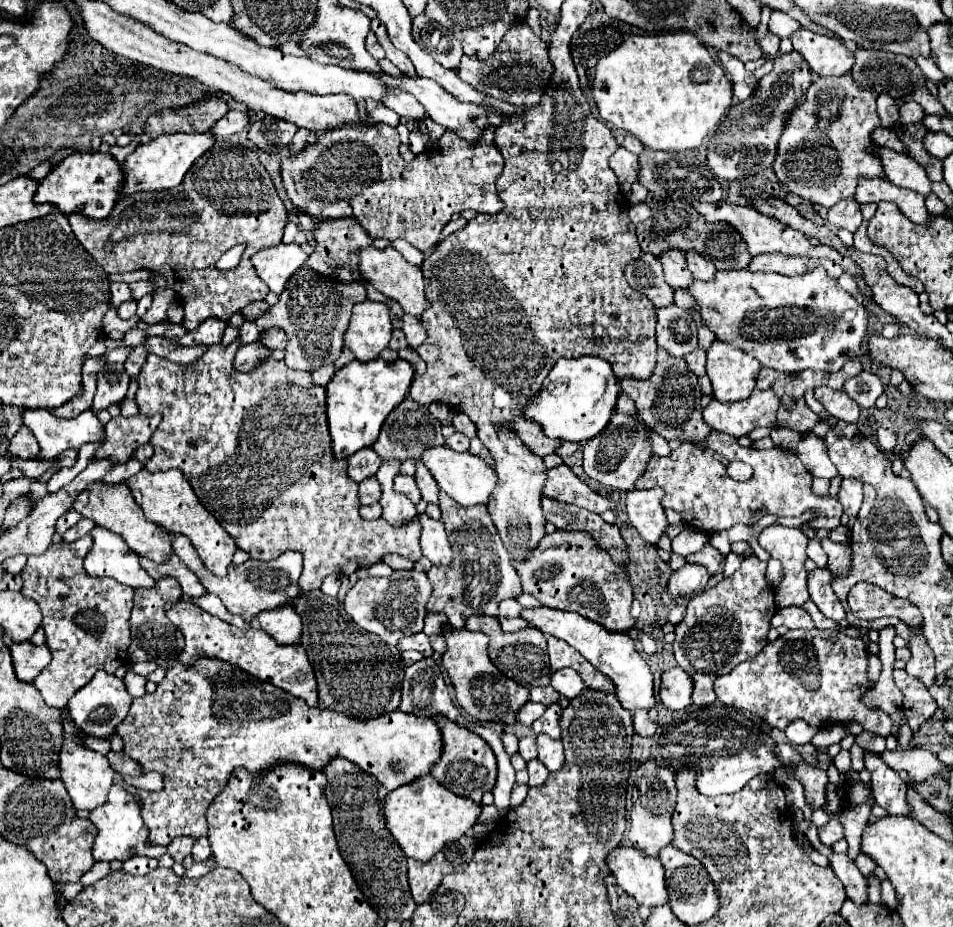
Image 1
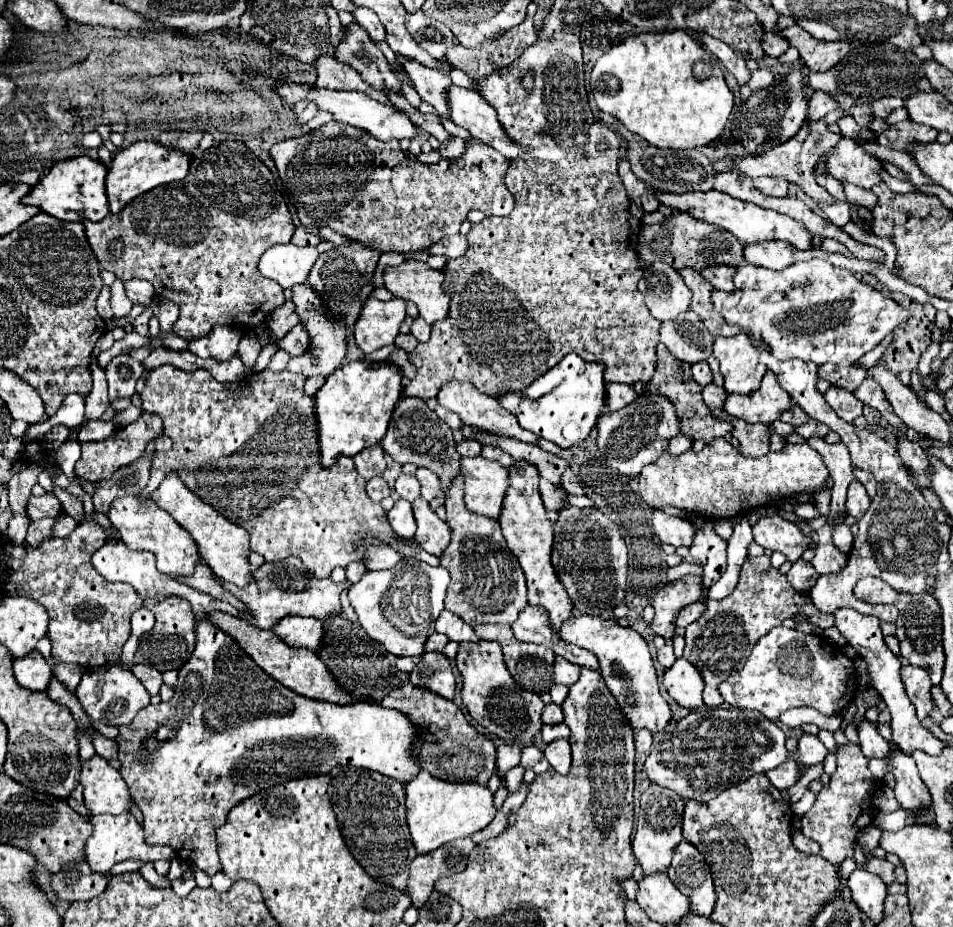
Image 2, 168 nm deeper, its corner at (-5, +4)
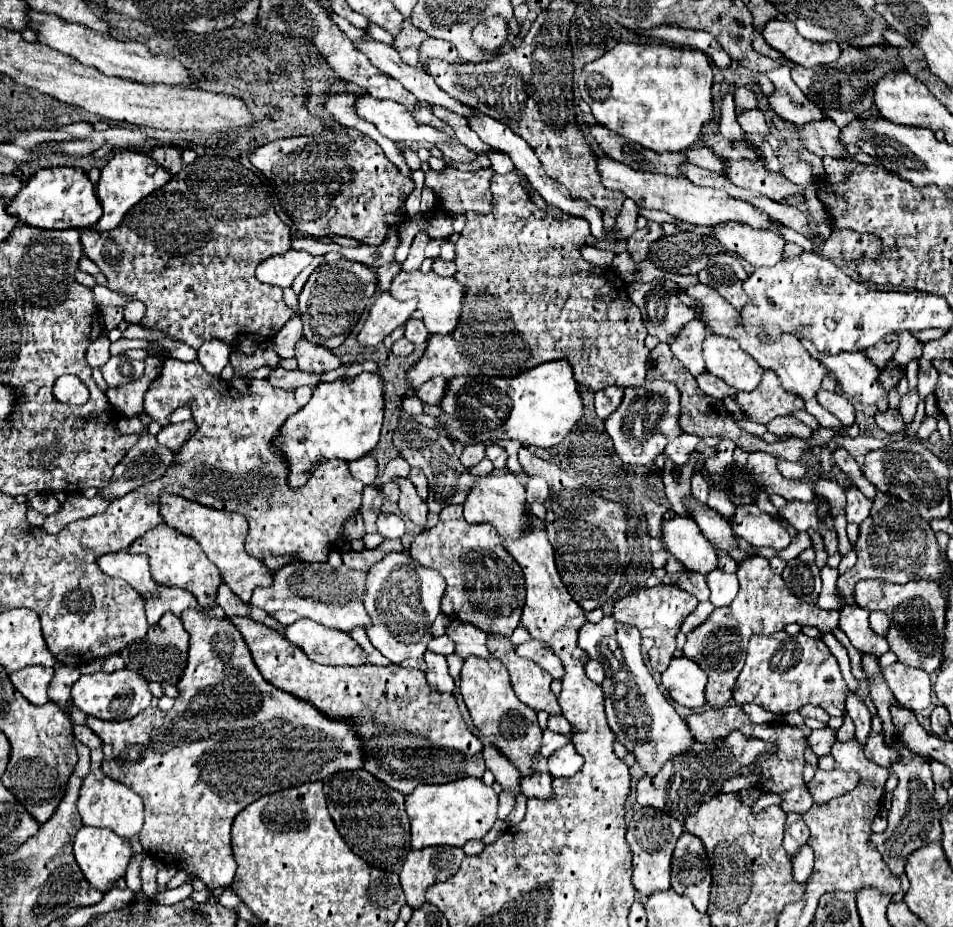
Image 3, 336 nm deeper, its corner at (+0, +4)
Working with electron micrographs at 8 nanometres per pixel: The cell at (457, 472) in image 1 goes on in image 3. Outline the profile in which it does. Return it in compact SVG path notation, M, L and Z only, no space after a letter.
M514 475L482 477L482 485L476 485L464 503L464 519L468 523L490 523L498 531L498 535L506 541L514 541L530 533L532 531L530 517L532 513L526 501L526 489Z

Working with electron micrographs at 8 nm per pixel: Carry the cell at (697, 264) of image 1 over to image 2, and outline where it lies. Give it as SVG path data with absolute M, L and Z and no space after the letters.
M711 265L711 267L705 267L701 271L701 275L717 289L723 289L723 291L729 291L733 289L733 273L737 271L737 267L731 267L731 265Z

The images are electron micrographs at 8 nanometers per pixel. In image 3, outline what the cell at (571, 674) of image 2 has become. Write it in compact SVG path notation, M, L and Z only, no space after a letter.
M530 639L526 643L520 643L514 647L514 653L524 657L524 659L532 659L534 663L538 663L546 673L550 673L554 679L562 679L564 677L564 667L562 661L554 655L554 651L536 639Z

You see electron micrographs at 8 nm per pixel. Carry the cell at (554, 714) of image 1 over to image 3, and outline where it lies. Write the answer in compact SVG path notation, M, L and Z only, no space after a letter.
M546 729L546 731L544 731L544 737L542 737L542 749L540 749L540 755L548 759L556 749L564 747L566 743L568 743L568 741L564 741L564 737L560 737L560 733L554 733L554 731Z

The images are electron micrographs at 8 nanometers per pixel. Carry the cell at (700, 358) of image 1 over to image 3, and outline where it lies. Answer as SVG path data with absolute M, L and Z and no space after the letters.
M710 373L700 375L696 381L698 381L700 389L704 389L704 393L708 393L710 397L716 397L716 399L726 399L726 397L736 399L736 393L738 391L736 389L730 389L730 385L726 385L724 381L720 381L718 377L714 377Z

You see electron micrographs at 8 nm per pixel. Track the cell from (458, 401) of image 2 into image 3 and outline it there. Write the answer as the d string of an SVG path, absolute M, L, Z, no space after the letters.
M432 377L422 387L414 389L414 395L418 399L422 399L424 403L438 405L442 401L442 395L446 391L446 385L448 385L448 379L444 379L444 377Z

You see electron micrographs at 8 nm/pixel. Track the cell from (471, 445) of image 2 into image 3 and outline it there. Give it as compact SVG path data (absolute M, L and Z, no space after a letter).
M476 443L476 445L468 445L468 447L464 449L464 453L462 453L460 461L462 461L462 465L468 469L468 467L478 465L484 457L486 457L486 455L484 455L484 445Z

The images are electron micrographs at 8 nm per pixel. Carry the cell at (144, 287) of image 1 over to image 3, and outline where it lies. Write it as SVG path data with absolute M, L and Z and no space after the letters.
M94 285L92 293L94 293L94 303L96 303L98 308L103 308L105 306L122 307L124 303L128 303L128 299L126 299L124 295L120 295L120 293L114 293L114 291L110 291L110 289L102 287L102 285Z

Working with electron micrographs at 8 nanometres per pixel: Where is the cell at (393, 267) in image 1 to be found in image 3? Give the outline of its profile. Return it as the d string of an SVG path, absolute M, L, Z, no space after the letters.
M402 271L400 275L394 277L392 287L390 287L390 295L396 299L418 299L418 309L424 315L424 325L428 329L428 333L432 335L448 335L456 329L460 313L462 313L462 299L466 295L466 287L462 283L458 283L454 277L440 277L438 273L430 271L430 273L422 273L422 271Z

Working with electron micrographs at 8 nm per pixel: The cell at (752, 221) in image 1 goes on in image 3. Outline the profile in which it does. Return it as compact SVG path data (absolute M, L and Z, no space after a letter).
M598 155L596 163L598 163L598 173L602 179L602 185L612 191L622 191L626 197L634 199L638 203L638 207L642 207L642 209L660 209L660 211L674 215L680 221L700 225L700 227L712 227L712 225L718 225L718 221L744 221L752 227L778 233L770 225L770 217L766 213L760 213L750 203L734 199L720 189L706 189L706 187L692 185L692 181L688 181L686 177L670 177L670 175L662 175L662 173L632 169L632 167L618 163L604 155Z

